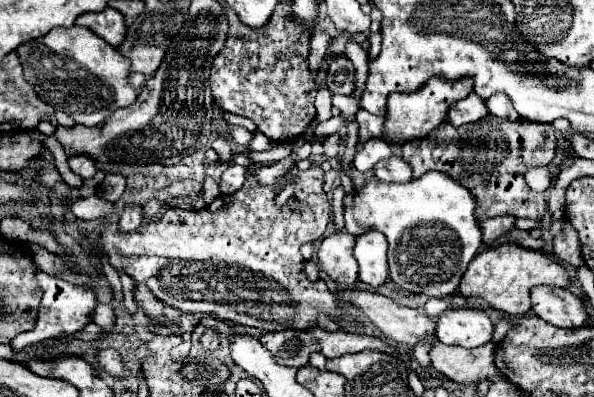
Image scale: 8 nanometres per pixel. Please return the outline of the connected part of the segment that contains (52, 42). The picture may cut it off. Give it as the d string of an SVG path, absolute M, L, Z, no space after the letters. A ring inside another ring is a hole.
M85 26L53 28L49 34L21 44L17 56L37 98L73 116L77 124L97 126L117 108L137 100L137 90L127 82L129 60Z

